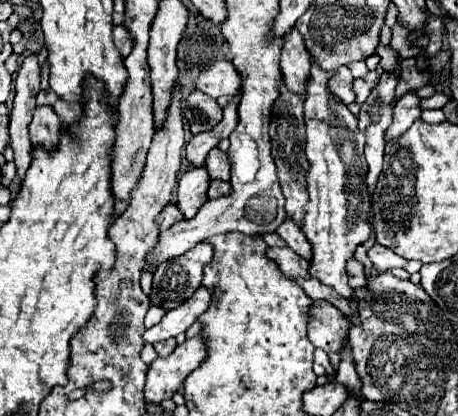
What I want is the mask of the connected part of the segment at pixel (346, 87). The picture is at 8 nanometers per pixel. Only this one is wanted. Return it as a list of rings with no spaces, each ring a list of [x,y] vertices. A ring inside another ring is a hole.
[[[347,66],[339,68],[337,74],[331,78],[329,82],[331,90],[335,90],[335,94],[339,94],[339,100],[345,104],[355,102],[355,92],[353,92],[353,76],[351,70]]]

